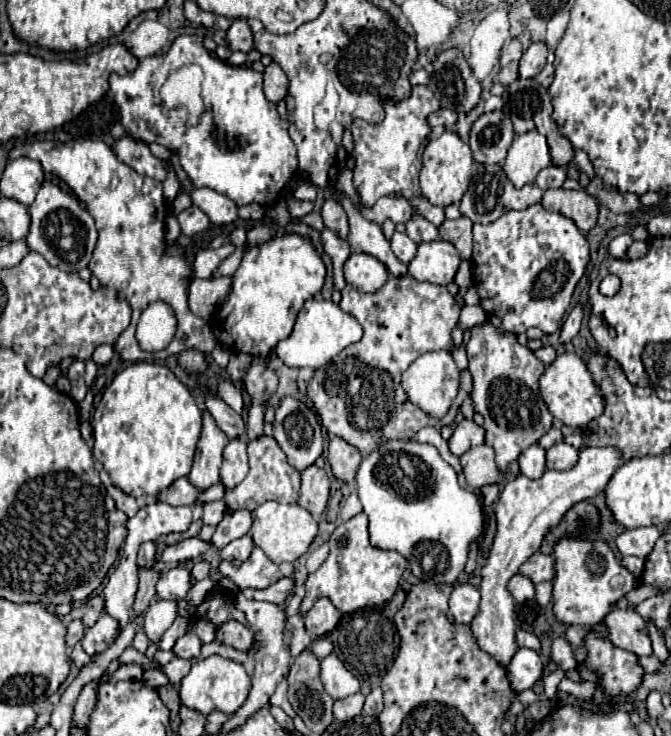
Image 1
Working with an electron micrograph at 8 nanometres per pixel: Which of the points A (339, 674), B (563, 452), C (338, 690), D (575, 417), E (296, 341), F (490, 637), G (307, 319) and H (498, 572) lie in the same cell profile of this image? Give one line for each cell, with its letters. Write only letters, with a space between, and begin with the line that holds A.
A C
B
D
E G
F H

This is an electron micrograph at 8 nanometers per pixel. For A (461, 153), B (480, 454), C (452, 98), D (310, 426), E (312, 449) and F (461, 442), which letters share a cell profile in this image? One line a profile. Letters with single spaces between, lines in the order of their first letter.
A
B
C
D E
F

